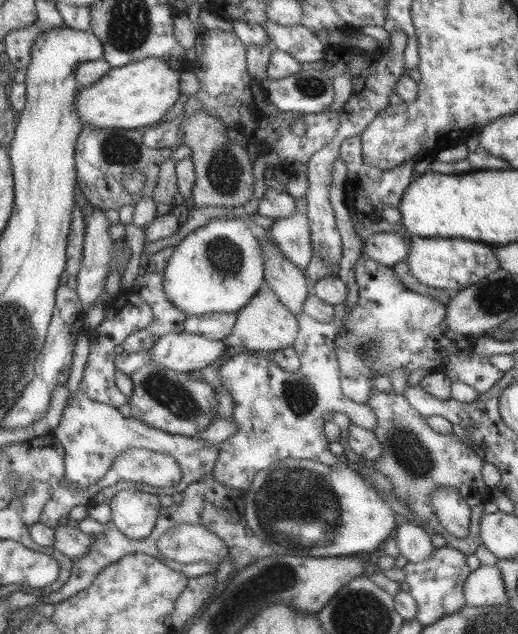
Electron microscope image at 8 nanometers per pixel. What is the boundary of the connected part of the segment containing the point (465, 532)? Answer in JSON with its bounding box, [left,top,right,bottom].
[429,488,472,538]

